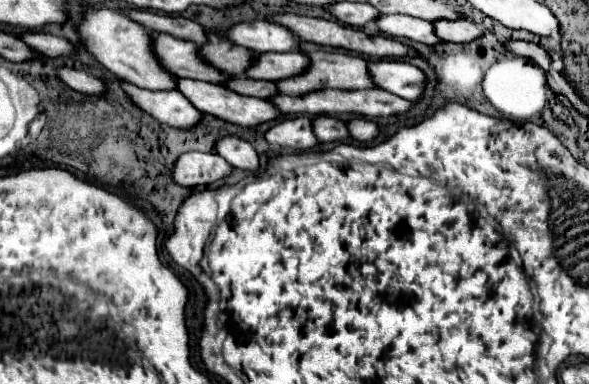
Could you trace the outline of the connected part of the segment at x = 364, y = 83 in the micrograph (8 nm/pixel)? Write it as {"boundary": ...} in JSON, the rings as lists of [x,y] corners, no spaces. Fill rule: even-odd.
{"boundary":[[[312,51],[312,53],[308,53],[308,57],[312,61],[312,69],[306,69],[306,73],[302,77],[294,77],[290,81],[276,83],[280,93],[290,95],[290,97],[304,97],[308,93],[322,91],[322,89],[356,91],[356,89],[376,89],[378,87],[374,83],[372,75],[370,75],[370,69],[368,69],[366,59],[364,57],[360,59],[360,55],[350,55],[350,53],[344,53],[344,51],[332,51],[332,53]]]}

